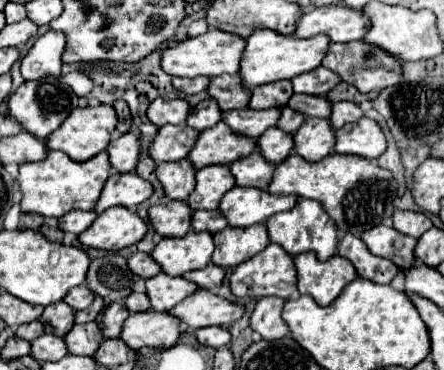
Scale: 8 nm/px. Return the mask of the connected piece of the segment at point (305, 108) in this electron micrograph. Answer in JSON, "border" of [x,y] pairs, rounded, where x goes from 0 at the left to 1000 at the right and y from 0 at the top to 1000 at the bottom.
{"border":[[[660,257],[646,278],[655,295],[682,305],[687,316],[723,316],[736,322],[745,311],[745,278],[736,262],[700,262],[700,257]]]}

